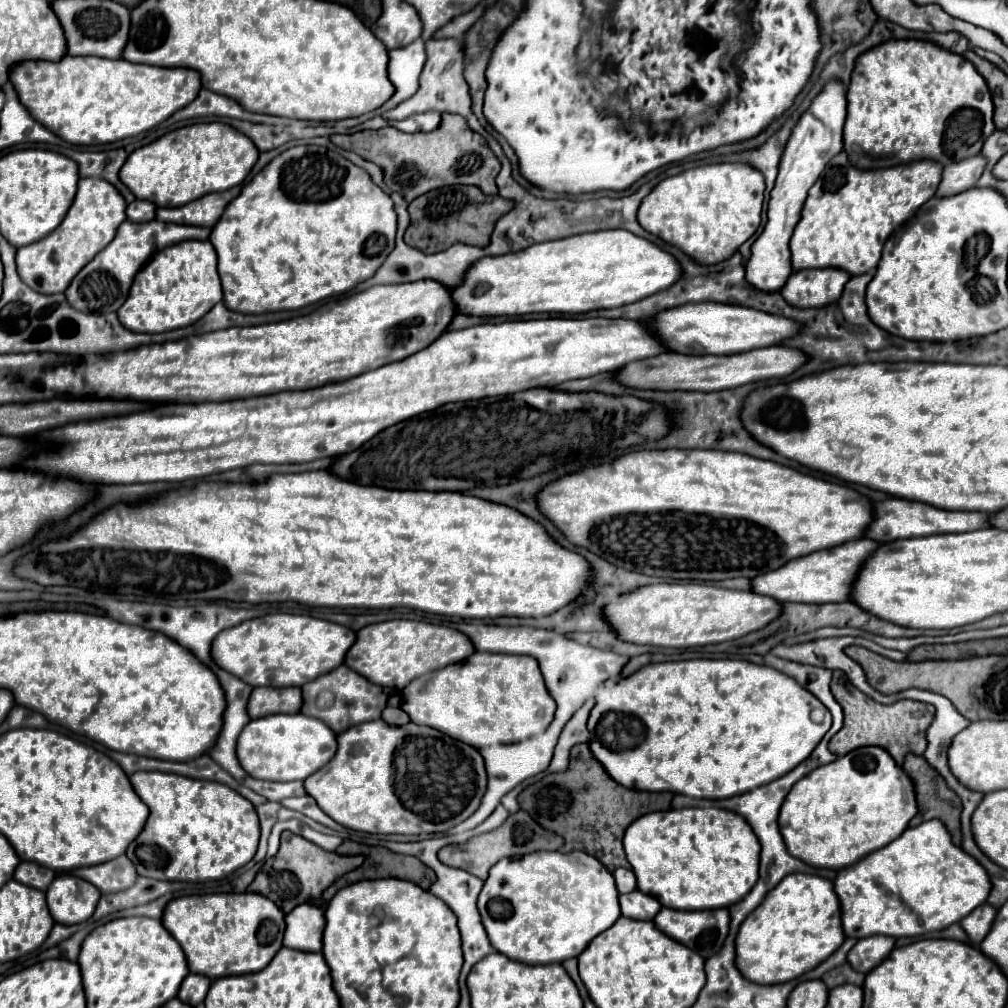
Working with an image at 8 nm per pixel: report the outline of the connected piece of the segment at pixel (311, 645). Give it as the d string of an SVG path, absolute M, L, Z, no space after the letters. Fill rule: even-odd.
M271 613L221 631L213 643L213 659L225 671L259 687L301 687L343 665L357 635L345 625L309 615Z

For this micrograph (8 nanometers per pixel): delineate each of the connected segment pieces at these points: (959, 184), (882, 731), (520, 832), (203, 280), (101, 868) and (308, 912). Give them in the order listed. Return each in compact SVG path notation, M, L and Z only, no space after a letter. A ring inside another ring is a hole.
M979 153L967 159L961 159L957 163L949 163L943 169L943 179L939 183L937 195L955 195L969 187L975 187L983 169L987 165L987 159Z
M833 671L831 691L845 713L845 725L841 727L841 731L837 735L833 735L833 739L829 743L829 749L835 755L847 755L849 751L863 747L863 745L877 745L877 747L883 747L885 751L889 751L889 755L897 761L897 765L901 765L907 751L919 753L919 755L925 753L927 727L933 723L933 717L935 717L933 705L921 703L921 701L911 701L911 699L903 699L893 705L881 705L877 701L871 701L871 697L863 695L863 691L859 691L857 687L851 687L851 683L843 675L843 671Z
M517 811L517 813L509 815L509 819L491 833L473 837L463 845L443 847L439 851L439 861L447 867L457 867L457 869L469 871L471 875L475 875L479 879L487 879L489 869L503 857L517 857L517 855L527 855L527 853L535 853L535 851L559 851L563 843L565 841L551 831L549 831L549 839L547 839L547 829L543 829L539 823L535 823L527 811Z
M181 241L155 253L135 275L127 301L121 305L119 321L135 333L163 333L187 327L201 319L221 301L221 281L217 273L217 253L209 241Z
M119 855L107 863L93 865L93 867L81 867L71 871L73 875L79 875L81 879L87 879L89 883L95 883L101 893L119 893L131 887L137 881L137 869L129 861L127 855Z
M313 903L297 905L287 917L285 929L285 947L299 951L321 951L323 931L325 931L325 909L315 907Z

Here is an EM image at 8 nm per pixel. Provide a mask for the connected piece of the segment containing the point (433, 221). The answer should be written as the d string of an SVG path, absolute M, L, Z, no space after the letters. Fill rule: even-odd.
M451 185L433 189L427 195L417 197L409 205L411 225L407 227L405 243L415 249L423 249L425 253L439 253L455 243L485 247L489 245L495 223L503 213L511 211L511 207L513 201L507 201L499 195L485 197L485 207L483 207L483 193L473 185Z

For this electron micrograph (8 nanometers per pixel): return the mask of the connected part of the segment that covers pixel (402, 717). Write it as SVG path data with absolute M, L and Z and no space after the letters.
M387 707L383 711L383 721L389 723L389 725L405 725L411 719L409 719L409 715L403 709L399 709L399 707Z

